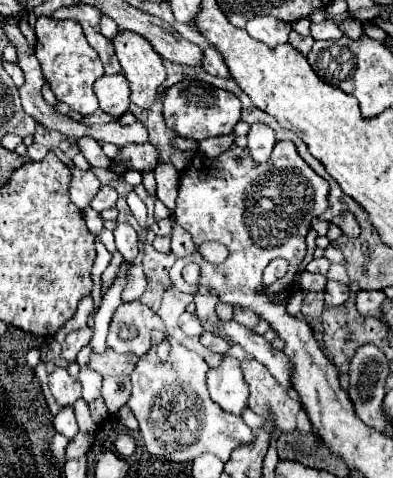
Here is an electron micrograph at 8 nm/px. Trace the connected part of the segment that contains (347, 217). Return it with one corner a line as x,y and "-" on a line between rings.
344,211
344,213
336,215
336,217
332,217
330,223
334,223
336,227
340,227
340,231
344,235
348,235
348,237
358,237
360,235
360,225
358,225
356,217
350,211

